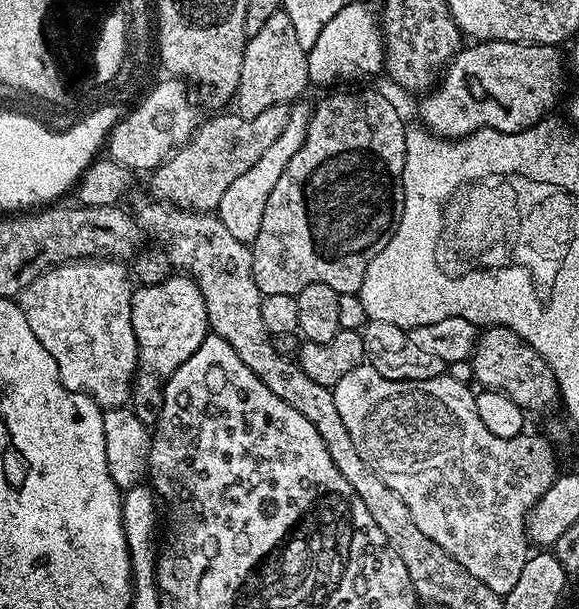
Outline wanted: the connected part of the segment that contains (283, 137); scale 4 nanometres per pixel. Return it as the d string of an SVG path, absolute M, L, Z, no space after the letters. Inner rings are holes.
M304 101L297 102L288 112L286 129L282 129L278 141L272 142L270 149L266 149L266 153L262 153L262 157L258 157L258 161L254 161L254 165L250 165L250 169L242 173L242 177L237 177L230 185L230 189L226 189L226 193L222 196L218 217L222 225L226 225L227 231L238 237L238 241L250 245L258 237L258 225L262 225L262 213L266 209L266 201L270 201L270 193L278 177L282 177L286 165L290 165L290 157L294 157L294 153L302 149L312 110L313 108L304 104Z

